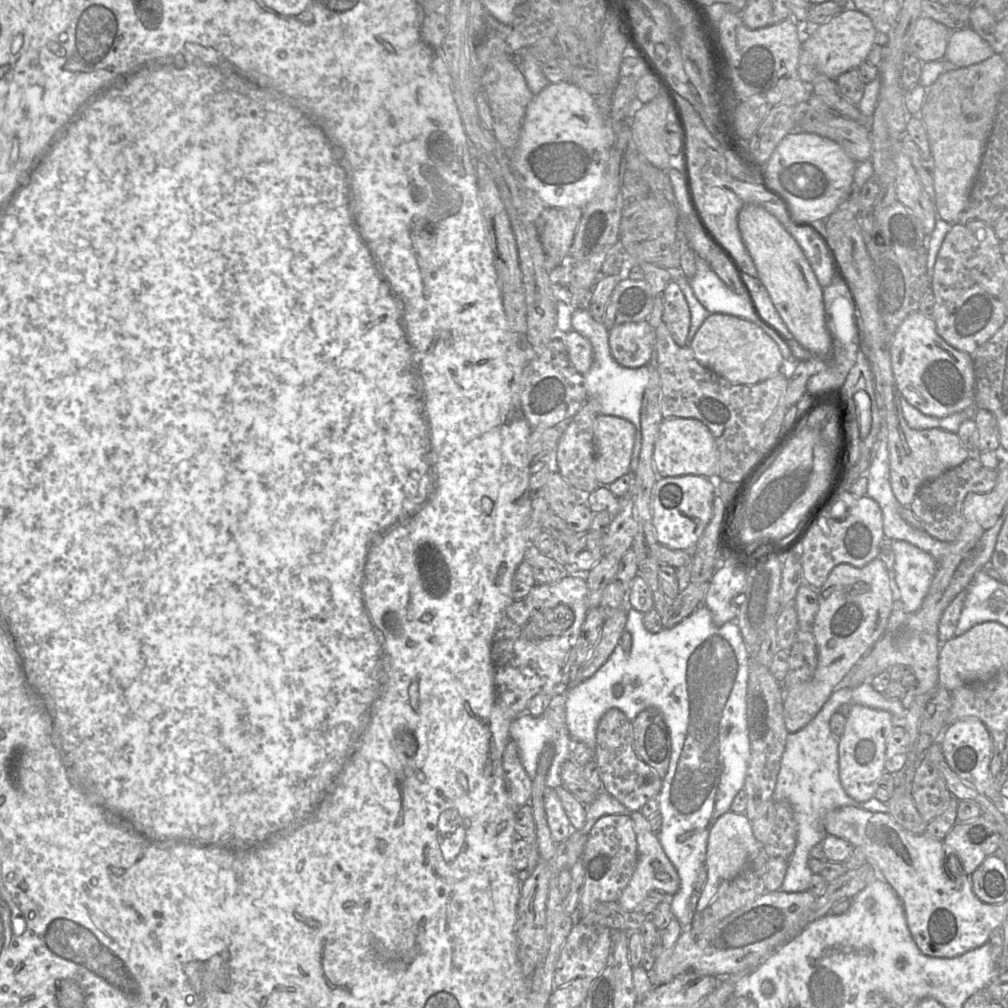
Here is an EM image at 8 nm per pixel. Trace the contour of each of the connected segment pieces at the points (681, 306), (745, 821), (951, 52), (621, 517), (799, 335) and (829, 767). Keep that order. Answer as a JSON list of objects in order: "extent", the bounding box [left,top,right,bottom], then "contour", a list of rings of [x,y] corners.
[{"extent":[662,280,691,346],"contour":[[[675,280],[670,281],[665,290],[662,321],[666,324],[674,341],[679,346],[686,346],[691,314],[686,298]]]},{"extent":[696,810,763,912],"contour":[[[730,810],[721,815],[709,834],[705,859],[707,882],[700,894],[696,912],[703,911],[715,897],[720,884],[736,878],[762,850],[763,844],[755,838],[752,822],[744,813],[737,814]]]},{"extent":[945,27,995,68],"contour":[[[971,27],[952,31],[945,60],[949,67],[963,68],[978,64],[995,54],[991,45]]]},{"extent":[603,485,637,558],"contour":[[[631,485],[629,492],[619,498],[621,509],[604,534],[603,554],[622,558],[626,551],[632,548],[637,531],[637,522],[634,518],[634,503],[631,497]]]},{"extent":[738,204,832,358],"contour":[[[746,204],[741,208],[738,214],[738,227],[743,243],[758,271],[758,278],[767,289],[774,307],[792,333],[793,338],[811,353],[823,358],[830,358],[832,339],[825,322],[823,288],[819,285],[797,241],[775,216],[756,204]]]},{"extent":[775,682,906,892],"contour":[[[864,682],[854,688],[836,687],[816,717],[803,729],[789,733],[786,748],[781,760],[776,788],[775,802],[787,802],[791,805],[797,823],[796,847],[788,860],[788,869],[780,887],[784,892],[803,892],[809,887],[812,871],[808,866],[810,851],[827,836],[823,819],[825,815],[844,806],[854,806],[870,812],[888,813],[887,803],[876,797],[859,803],[844,791],[839,777],[839,740],[831,731],[830,721],[833,714],[843,705],[863,705],[891,713],[896,722],[902,722],[906,709],[901,699],[889,699],[884,693],[876,691],[870,682]]]}]

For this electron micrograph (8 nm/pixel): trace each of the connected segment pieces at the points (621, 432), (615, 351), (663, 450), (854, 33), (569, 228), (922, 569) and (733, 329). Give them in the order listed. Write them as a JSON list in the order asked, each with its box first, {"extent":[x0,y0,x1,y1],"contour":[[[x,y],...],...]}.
[{"extent":[593,415,636,485],"contour":[[[598,415],[594,421],[593,429],[596,477],[600,484],[610,485],[630,471],[636,429],[630,421],[610,415]]]},{"extent":[609,320,655,368],"contour":[[[647,320],[628,322],[609,331],[609,346],[613,358],[627,368],[647,365],[655,350],[655,329]]]},{"extent":[653,418,718,478],"contour":[[[694,418],[664,419],[655,441],[653,461],[659,478],[698,475],[709,478],[718,475],[717,445],[709,428]]]},{"extent":[798,4,878,83],"contour":[[[850,4],[828,22],[821,24],[801,44],[798,73],[804,83],[812,83],[817,74],[831,79],[837,78],[865,61],[873,45],[877,42],[878,32],[871,19],[853,8]]]},{"extent":[539,206,583,274],"contour":[[[576,206],[547,207],[543,211],[539,237],[547,256],[545,268],[548,274],[552,267],[561,264],[568,255],[582,213],[583,208]]]},{"extent":[892,541,938,613],"contour":[[[902,541],[892,542],[895,580],[907,613],[917,612],[937,571],[938,562],[927,552]]]},{"extent":[691,314,783,385],"contour":[[[710,314],[697,331],[691,349],[696,360],[733,384],[752,385],[776,375],[783,362],[776,343],[755,323],[727,314]]]}]

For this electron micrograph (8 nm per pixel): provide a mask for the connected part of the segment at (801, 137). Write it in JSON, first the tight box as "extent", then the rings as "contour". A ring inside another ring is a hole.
{"extent":[760,130,856,223],"contour":[[[801,130],[786,135],[777,145],[760,174],[760,180],[786,203],[796,223],[828,218],[848,197],[856,162],[837,142]]]}

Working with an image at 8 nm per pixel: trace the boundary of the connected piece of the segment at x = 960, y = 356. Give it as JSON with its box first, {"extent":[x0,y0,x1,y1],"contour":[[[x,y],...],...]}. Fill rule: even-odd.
{"extent":[890,311,975,418],"contour":[[[918,311],[910,313],[893,336],[890,355],[899,394],[921,413],[940,418],[974,404],[975,377],[971,355],[947,344],[937,333],[931,316]]]}

